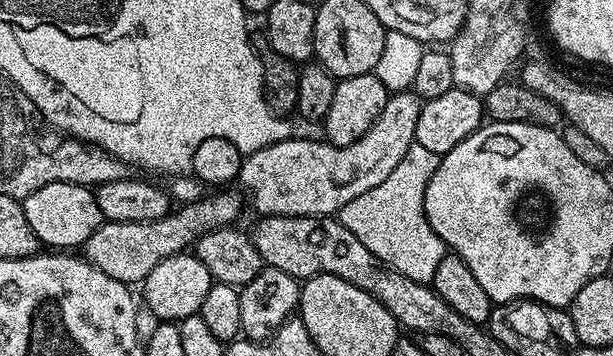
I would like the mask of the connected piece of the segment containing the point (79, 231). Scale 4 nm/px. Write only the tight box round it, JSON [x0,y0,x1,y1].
[21,182,104,250]

